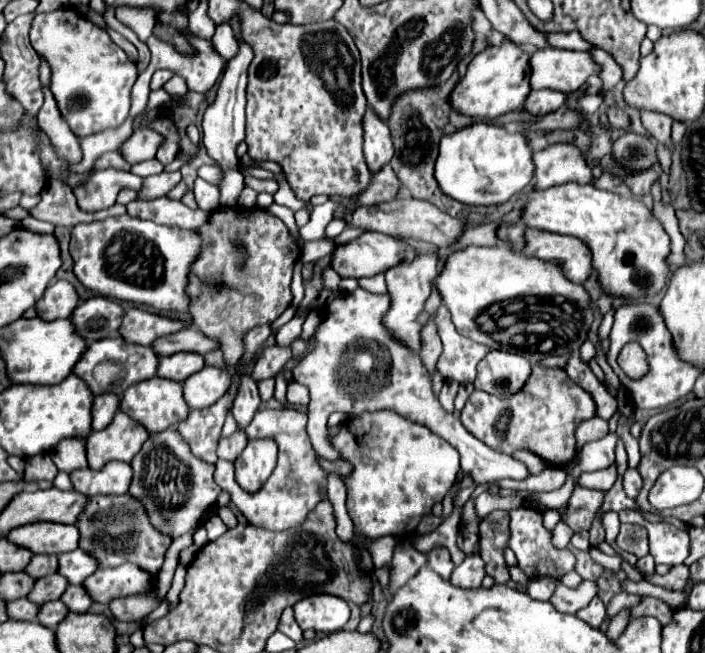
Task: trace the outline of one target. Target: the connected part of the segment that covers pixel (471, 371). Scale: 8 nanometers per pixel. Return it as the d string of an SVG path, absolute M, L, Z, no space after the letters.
M443 304L437 308L433 322L435 322L437 334L443 342L443 352L437 362L439 374L443 376L443 380L453 380L457 384L473 382L477 364L491 348L459 336L455 332L455 326L449 320L449 312Z

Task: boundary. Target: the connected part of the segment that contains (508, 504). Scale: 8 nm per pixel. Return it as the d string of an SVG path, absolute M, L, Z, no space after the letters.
M481 493L475 498L475 509L478 516L485 517L494 510L510 511L523 505L524 500L517 494L507 497Z

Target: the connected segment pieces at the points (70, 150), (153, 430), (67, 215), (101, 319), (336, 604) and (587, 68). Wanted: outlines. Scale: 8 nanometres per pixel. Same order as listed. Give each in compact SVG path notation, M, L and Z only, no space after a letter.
M41 58L41 66L39 66L39 80L43 84L43 106L37 114L37 122L41 126L43 132L47 132L47 136L51 138L51 142L55 144L57 152L61 152L59 156L73 160L73 164L77 164L81 160L81 146L79 146L79 138L71 132L69 124L65 122L63 114L57 108L57 102L49 90L51 84L51 66L47 60Z
M153 376L149 380L143 380L143 382L127 388L121 396L119 410L125 412L127 416L131 416L133 420L137 420L141 426L145 426L145 430L149 434L157 434L157 432L163 432L169 426L177 424L179 420L185 420L189 406L183 400L183 390L181 390L179 382L171 382L171 380Z
M49 180L45 184L45 192L41 192L41 202L35 208L29 208L29 214L37 220L51 222L55 226L73 228L79 222L93 222L109 216L123 216L125 206L115 204L109 210L99 210L93 214L83 212L79 210L75 194L67 184L63 184L61 180Z
M95 296L73 310L71 322L75 326L75 332L91 344L117 334L121 316L123 308L117 302Z
M311 594L299 604L293 604L295 620L301 630L315 630L315 632L337 632L349 620L349 606L339 596L331 594Z
M543 48L531 54L531 90L559 90L573 92L581 88L589 76L599 72L599 66L591 60L589 52L571 52L559 48Z

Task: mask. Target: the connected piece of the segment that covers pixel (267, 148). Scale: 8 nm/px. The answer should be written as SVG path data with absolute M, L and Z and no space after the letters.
M257 8L255 14L241 18L241 38L251 44L255 56L249 64L247 82L247 146L249 154L263 162L275 160L283 166L287 182L301 200L313 194L353 198L369 184L369 168L363 156L361 118L367 98L361 90L361 58L349 32L335 20L293 26L275 24Z

